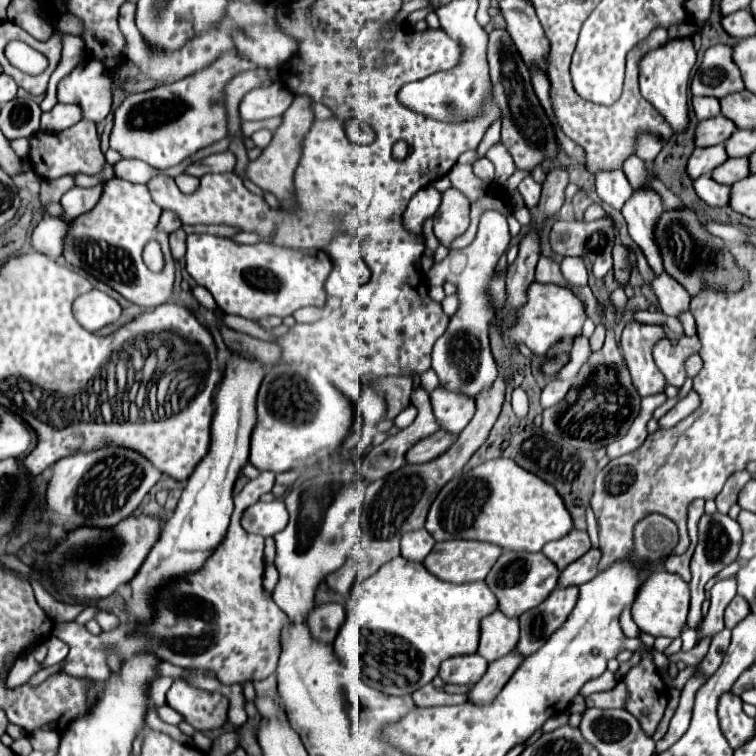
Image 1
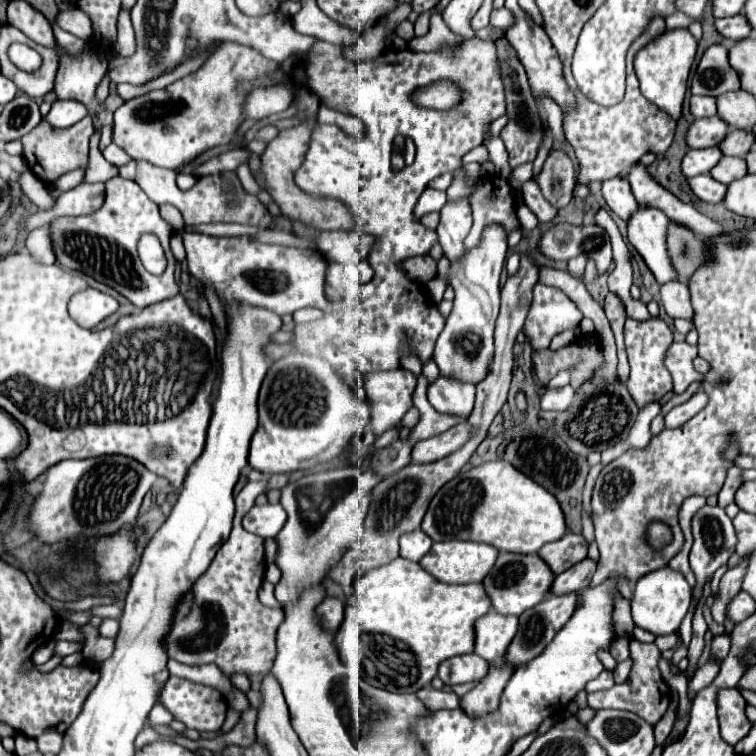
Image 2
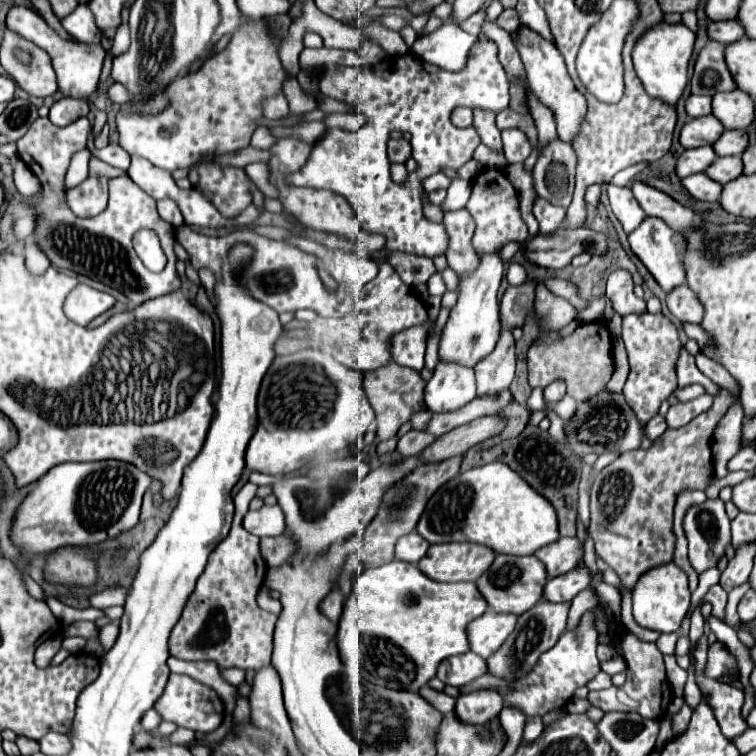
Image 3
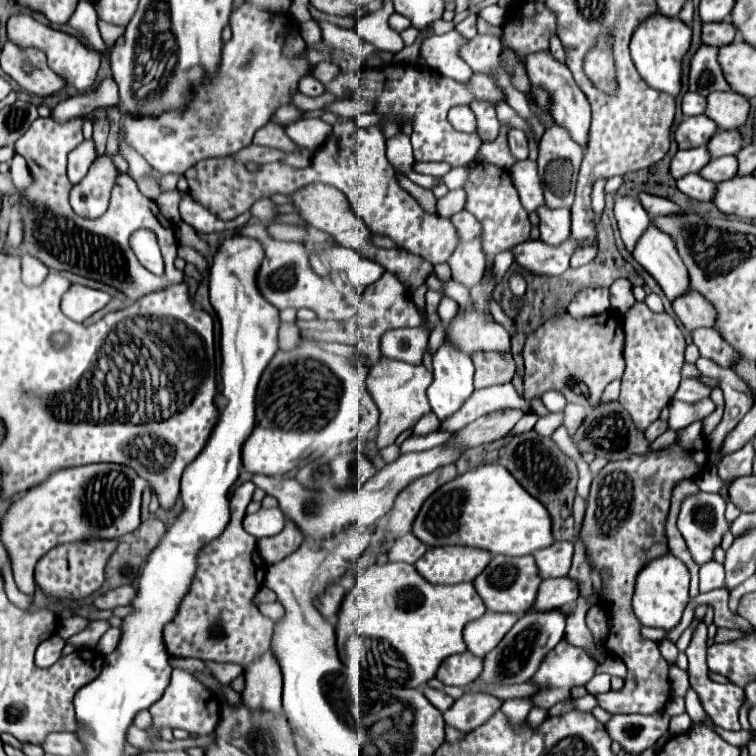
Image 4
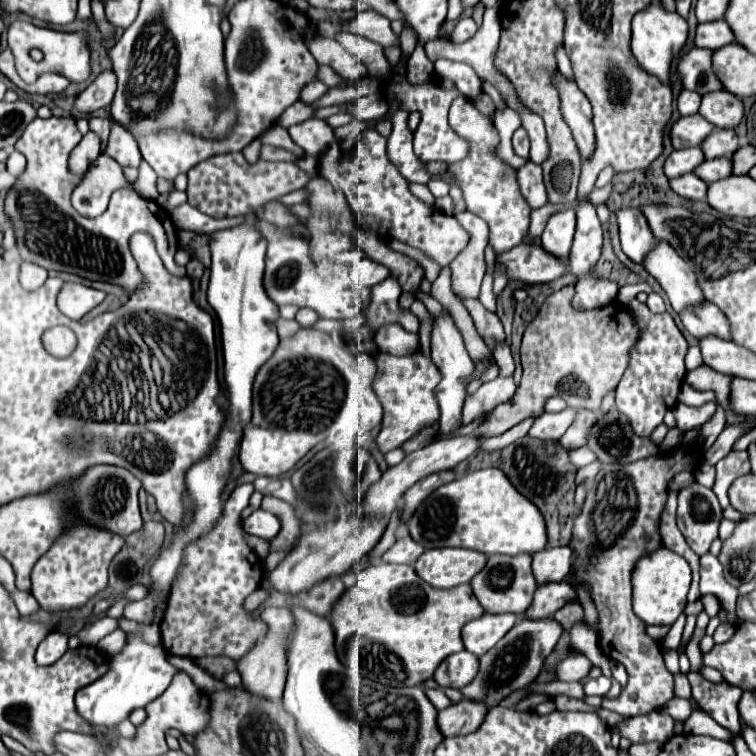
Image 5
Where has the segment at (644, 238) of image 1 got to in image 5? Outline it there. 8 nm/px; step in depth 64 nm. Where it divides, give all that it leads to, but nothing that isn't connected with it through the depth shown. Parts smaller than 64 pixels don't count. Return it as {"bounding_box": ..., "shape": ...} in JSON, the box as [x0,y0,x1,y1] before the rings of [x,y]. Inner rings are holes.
{"bounding_box":[644,240,706,312],"shape":[[[658,240],[656,252],[648,256],[644,268],[660,282],[676,312],[682,312],[684,308],[696,308],[706,302],[696,274],[684,260],[680,260],[680,256],[676,256],[674,248],[668,248],[668,244]]]}

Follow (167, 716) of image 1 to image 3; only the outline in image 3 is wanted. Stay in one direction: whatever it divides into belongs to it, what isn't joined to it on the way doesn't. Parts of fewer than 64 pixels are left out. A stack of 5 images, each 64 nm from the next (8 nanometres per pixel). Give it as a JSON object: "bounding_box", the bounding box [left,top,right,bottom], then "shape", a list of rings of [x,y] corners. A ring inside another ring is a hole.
{"bounding_box":[140,710,162,732],"shape":[[[148,710],[148,712],[142,716],[140,726],[142,726],[144,730],[148,730],[148,732],[154,732],[154,730],[158,728],[158,724],[160,724],[160,722],[162,722],[162,720],[160,720],[158,712],[156,712],[156,710]]]}

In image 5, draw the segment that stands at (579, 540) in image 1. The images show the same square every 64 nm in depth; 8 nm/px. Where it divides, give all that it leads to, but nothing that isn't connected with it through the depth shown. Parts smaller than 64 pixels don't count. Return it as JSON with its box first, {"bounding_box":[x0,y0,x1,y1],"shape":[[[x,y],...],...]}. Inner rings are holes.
{"bounding_box":[532,546,572,584],"shape":[[[568,546],[544,548],[534,554],[532,572],[534,572],[536,584],[562,582],[568,578],[570,566],[572,566],[572,550]]]}

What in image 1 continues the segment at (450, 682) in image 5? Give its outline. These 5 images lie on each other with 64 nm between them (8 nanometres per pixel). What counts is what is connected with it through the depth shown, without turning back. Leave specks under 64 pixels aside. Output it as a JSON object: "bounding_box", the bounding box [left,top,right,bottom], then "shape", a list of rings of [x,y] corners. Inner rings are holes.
{"bounding_box":[440,654,488,684],"shape":[[[478,654],[448,658],[440,664],[440,678],[446,684],[476,684],[488,668],[488,662]]]}

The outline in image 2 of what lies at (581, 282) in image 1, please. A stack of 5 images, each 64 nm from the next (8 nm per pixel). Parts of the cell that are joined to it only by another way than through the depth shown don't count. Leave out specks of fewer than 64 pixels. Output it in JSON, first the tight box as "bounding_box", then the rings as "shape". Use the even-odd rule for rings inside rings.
{"bounding_box":[568,256,586,278],"shape":[[[576,256],[576,258],[568,260],[568,270],[576,278],[580,278],[584,274],[584,266],[586,266],[586,256]]]}

